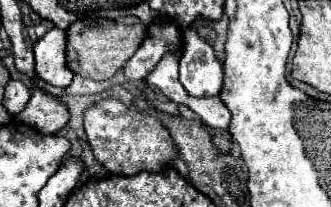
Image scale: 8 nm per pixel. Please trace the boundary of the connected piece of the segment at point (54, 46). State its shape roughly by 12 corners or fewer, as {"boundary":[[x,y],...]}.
{"boundary":[[50,28],[36,44],[36,76],[66,88],[66,34]]}

